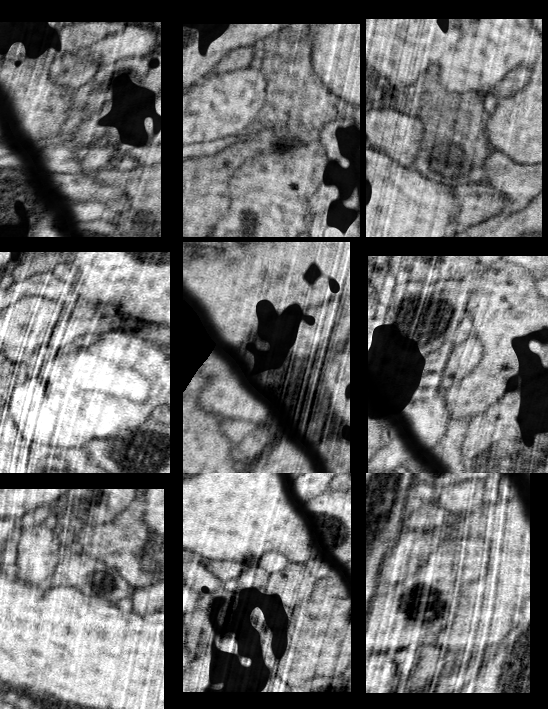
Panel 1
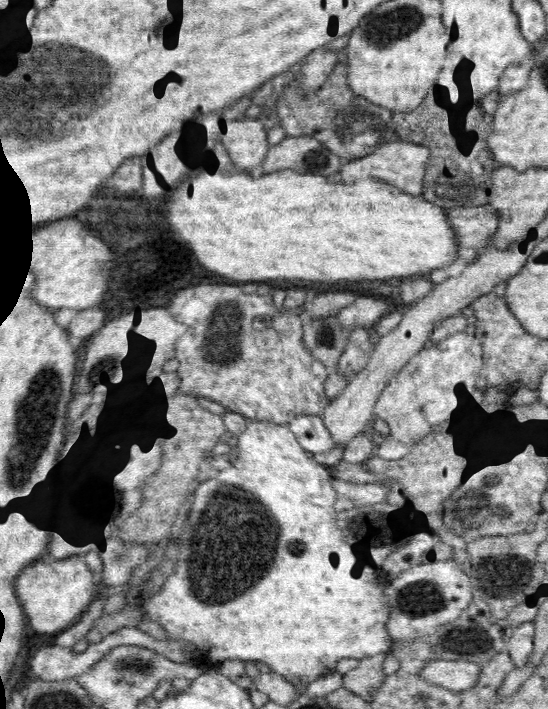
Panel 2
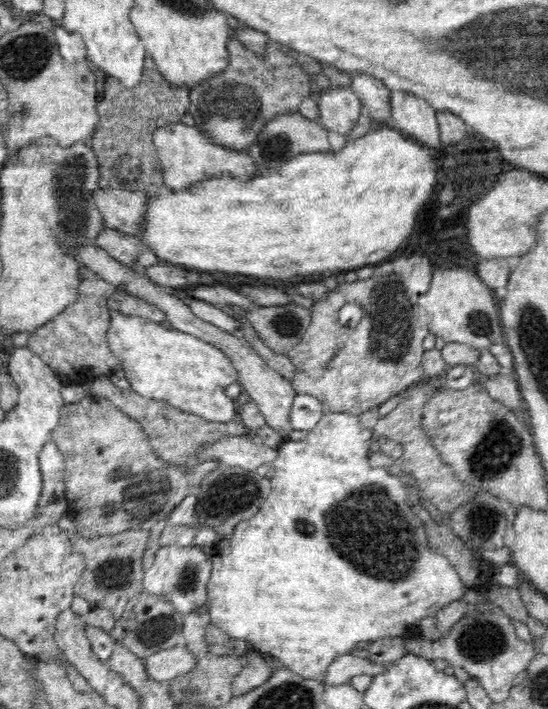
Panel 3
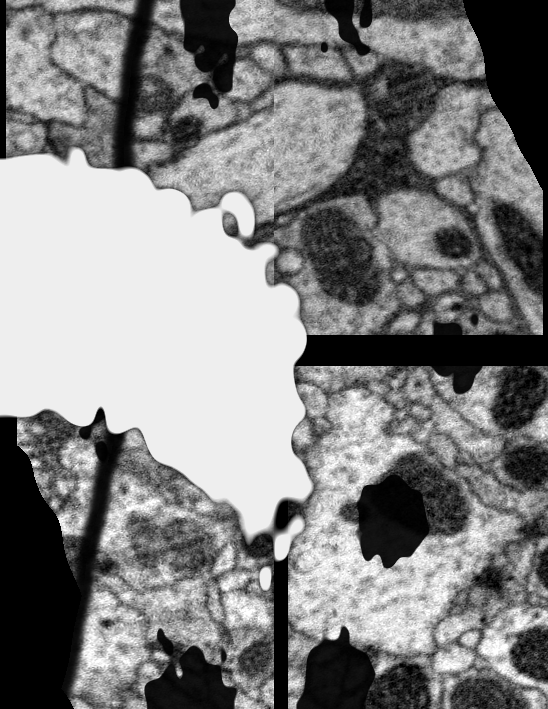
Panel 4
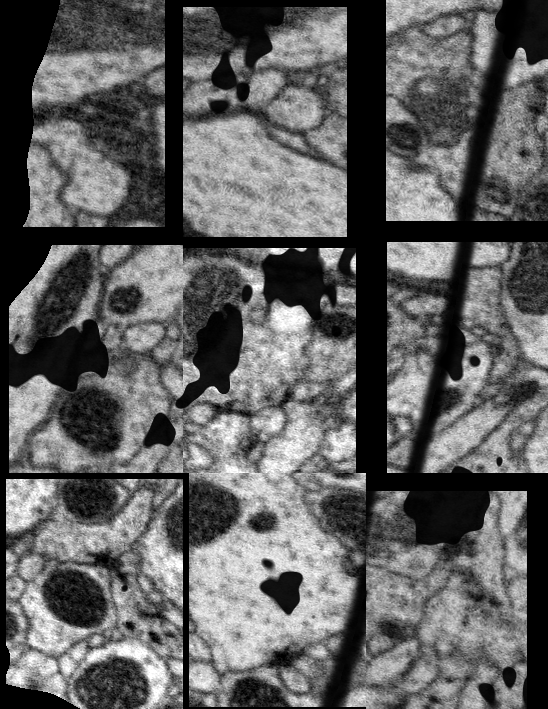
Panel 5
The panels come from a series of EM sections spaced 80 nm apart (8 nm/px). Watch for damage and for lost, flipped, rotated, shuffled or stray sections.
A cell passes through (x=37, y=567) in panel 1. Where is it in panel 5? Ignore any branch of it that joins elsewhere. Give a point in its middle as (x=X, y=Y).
(x=299, y=107)

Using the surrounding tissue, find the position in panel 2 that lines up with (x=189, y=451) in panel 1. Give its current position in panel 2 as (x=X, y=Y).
(x=22, y=343)

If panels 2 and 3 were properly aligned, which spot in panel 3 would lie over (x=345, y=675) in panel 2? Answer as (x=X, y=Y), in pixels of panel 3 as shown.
(x=254, y=655)

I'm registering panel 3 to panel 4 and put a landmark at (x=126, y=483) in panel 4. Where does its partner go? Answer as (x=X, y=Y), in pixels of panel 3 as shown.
(x=115, y=426)

